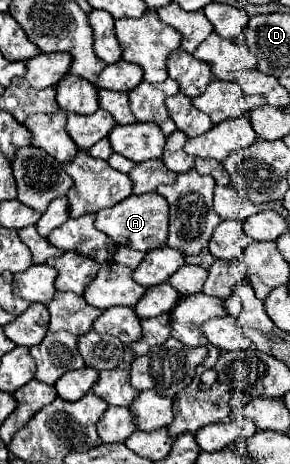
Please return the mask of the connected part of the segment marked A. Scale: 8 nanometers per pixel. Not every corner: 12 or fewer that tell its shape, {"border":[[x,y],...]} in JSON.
{"border":[[159,193],[101,209],[95,227],[115,243],[151,251],[167,239]]}

